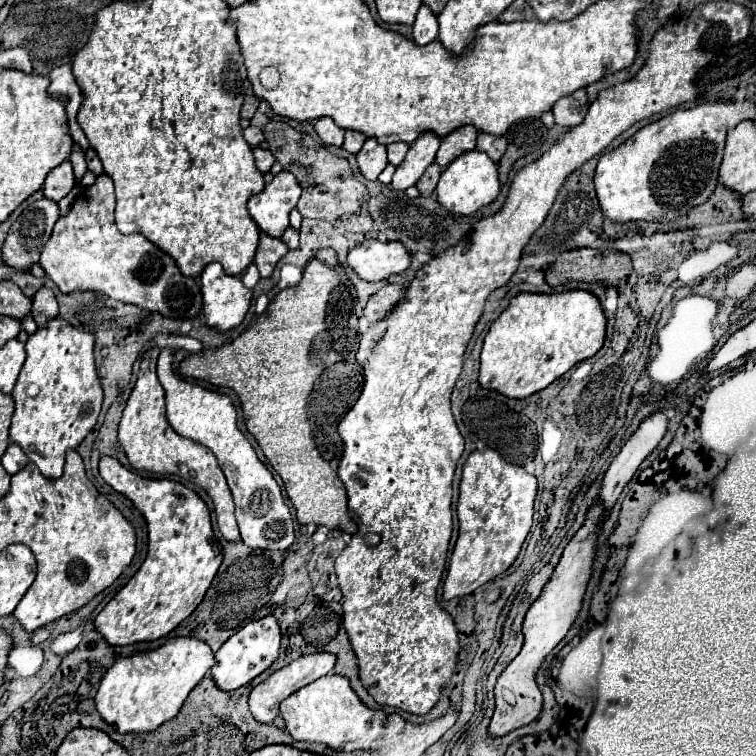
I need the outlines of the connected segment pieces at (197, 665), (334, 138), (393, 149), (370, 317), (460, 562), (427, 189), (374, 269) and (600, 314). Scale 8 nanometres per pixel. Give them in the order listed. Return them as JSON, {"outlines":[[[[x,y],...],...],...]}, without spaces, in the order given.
{"outlines":[[[[194,637],[168,639],[154,651],[116,659],[98,685],[96,709],[102,719],[114,725],[120,733],[154,731],[164,721],[170,721],[178,715],[188,693],[212,667],[214,651],[208,647],[208,643]]],[[[322,117],[320,121],[316,121],[314,123],[314,129],[316,129],[316,133],[318,133],[318,137],[326,143],[326,145],[342,145],[342,141],[344,141],[344,129],[342,127],[338,127],[332,119],[328,119],[328,117]]],[[[402,141],[390,143],[388,145],[388,163],[398,165],[406,157],[406,153],[408,153],[408,143],[402,143]]],[[[400,285],[382,287],[378,293],[374,293],[368,299],[368,303],[366,303],[364,311],[362,311],[362,317],[368,323],[376,323],[378,319],[382,319],[394,307],[394,303],[402,297],[402,293],[404,293],[404,287],[400,287]]],[[[486,447],[470,453],[462,467],[460,495],[456,503],[460,529],[450,555],[450,571],[444,581],[444,599],[472,593],[514,563],[532,527],[536,489],[536,477],[526,473],[524,467],[502,459],[498,451]]],[[[432,163],[432,165],[424,171],[424,175],[418,179],[418,183],[416,183],[418,191],[420,191],[420,193],[432,193],[432,191],[436,189],[436,183],[438,183],[440,173],[442,173],[440,165],[438,165],[438,163]]],[[[368,239],[348,251],[346,265],[364,281],[382,281],[408,269],[410,253],[398,241],[382,243]]],[[[590,291],[518,293],[492,323],[480,353],[480,385],[512,399],[524,399],[576,363],[596,355],[606,337],[606,315],[598,297]]]]}

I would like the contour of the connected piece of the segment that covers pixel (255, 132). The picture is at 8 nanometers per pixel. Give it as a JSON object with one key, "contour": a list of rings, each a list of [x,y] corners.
{"contour":[[[250,125],[248,129],[244,129],[244,139],[248,141],[250,147],[256,147],[256,145],[260,145],[264,141],[264,133],[262,133],[260,127],[252,127]]]}

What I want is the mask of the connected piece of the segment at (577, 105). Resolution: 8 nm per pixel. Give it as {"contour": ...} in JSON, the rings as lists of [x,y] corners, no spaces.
{"contour":[[[578,89],[572,95],[562,97],[554,107],[552,113],[556,117],[556,123],[562,127],[576,127],[582,123],[582,119],[588,113],[588,95],[586,89]]]}

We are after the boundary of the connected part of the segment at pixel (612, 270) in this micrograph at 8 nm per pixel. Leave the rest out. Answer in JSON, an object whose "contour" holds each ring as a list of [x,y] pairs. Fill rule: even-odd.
{"contour":[[[588,247],[560,253],[556,263],[544,271],[548,285],[556,287],[564,281],[606,281],[618,285],[632,271],[630,257],[620,251],[594,251]]]}

